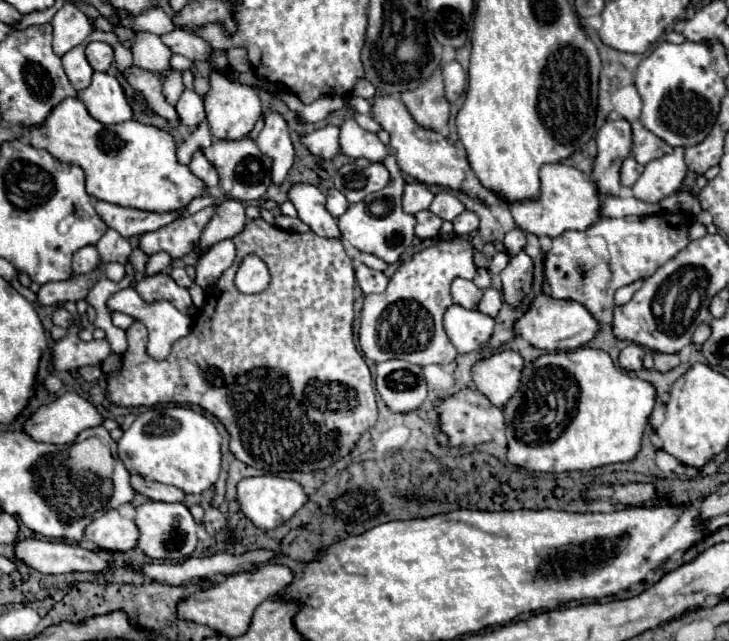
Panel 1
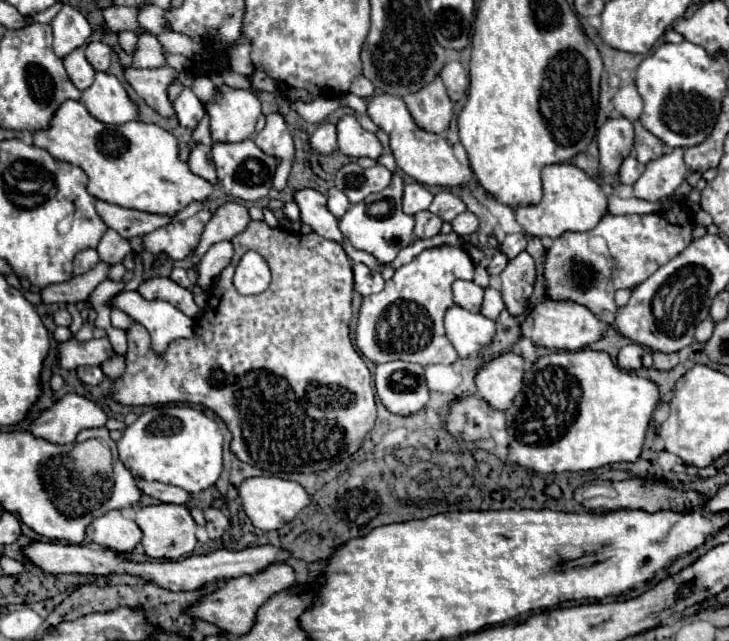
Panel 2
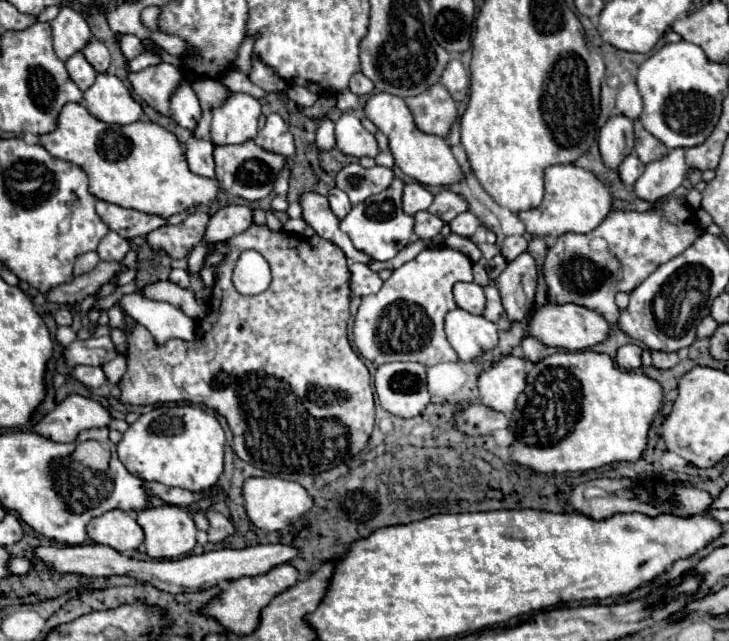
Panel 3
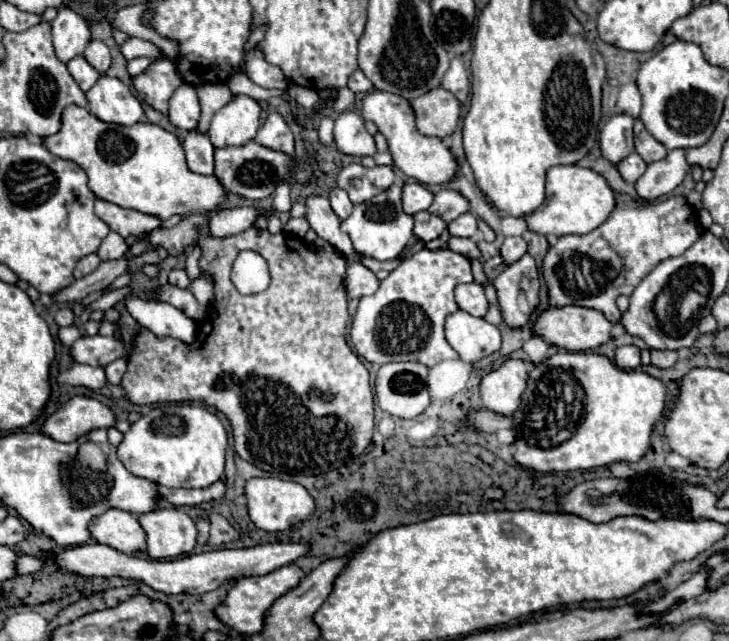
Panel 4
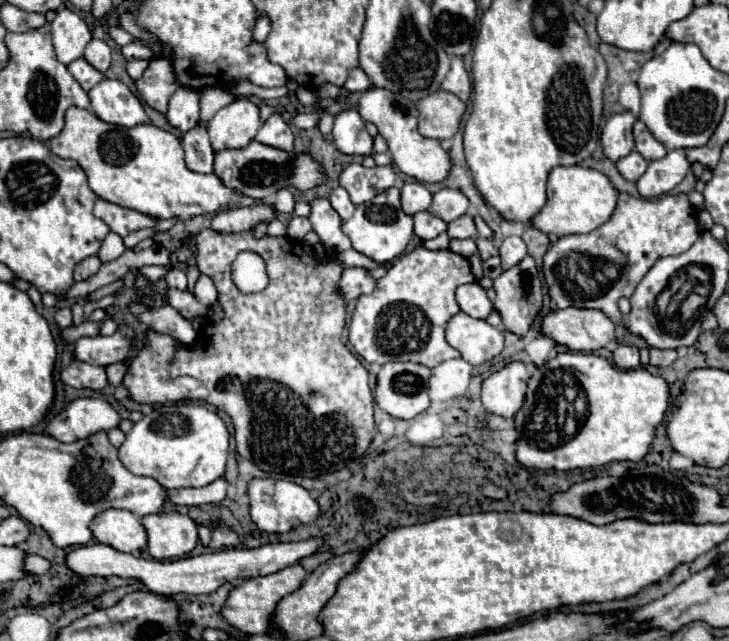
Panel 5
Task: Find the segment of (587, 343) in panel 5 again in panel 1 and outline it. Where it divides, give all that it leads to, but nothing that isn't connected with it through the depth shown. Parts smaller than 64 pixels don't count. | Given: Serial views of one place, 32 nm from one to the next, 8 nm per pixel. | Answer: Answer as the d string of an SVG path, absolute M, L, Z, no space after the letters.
M540 292L538 296L534 296L528 310L514 322L516 336L524 338L530 346L548 350L548 352L576 350L576 348L584 346L586 342L590 342L596 336L598 328L600 328L600 324L582 304L578 304L574 300L556 300L546 292Z

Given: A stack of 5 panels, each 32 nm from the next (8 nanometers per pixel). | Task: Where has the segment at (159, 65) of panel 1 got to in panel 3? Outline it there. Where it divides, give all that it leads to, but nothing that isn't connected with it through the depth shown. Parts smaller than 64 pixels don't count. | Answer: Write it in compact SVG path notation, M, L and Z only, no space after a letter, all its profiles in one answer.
M144 38L142 44L144 44L146 52L138 54L136 58L132 58L132 60L128 62L128 68L134 70L134 72L136 72L136 70L144 70L144 68L148 68L148 66L152 66L152 64L160 64L160 62L162 62L162 56L156 52L156 50L158 50L158 44L156 44L154 40Z

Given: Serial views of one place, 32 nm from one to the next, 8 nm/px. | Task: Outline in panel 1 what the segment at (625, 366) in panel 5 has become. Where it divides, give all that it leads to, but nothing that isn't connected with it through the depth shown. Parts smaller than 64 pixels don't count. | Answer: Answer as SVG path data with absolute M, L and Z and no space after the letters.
M630 344L630 346L626 346L626 348L620 352L618 362L620 362L620 366L622 366L624 370L628 370L628 372L638 372L638 370L642 370L642 358L644 358L642 346Z

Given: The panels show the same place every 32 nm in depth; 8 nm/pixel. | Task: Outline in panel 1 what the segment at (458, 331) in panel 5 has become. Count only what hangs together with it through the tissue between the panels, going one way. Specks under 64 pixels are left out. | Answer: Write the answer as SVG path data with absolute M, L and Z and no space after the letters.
M452 304L444 314L444 330L460 354L484 346L494 330L494 318L480 312Z

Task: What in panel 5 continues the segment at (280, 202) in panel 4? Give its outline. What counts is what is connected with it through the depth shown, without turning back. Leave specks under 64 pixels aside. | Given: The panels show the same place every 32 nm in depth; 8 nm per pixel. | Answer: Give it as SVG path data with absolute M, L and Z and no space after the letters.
M280 188L280 192L276 192L274 208L276 208L278 212L292 214L292 210L294 210L294 198L292 198L292 192L290 192L288 188Z

